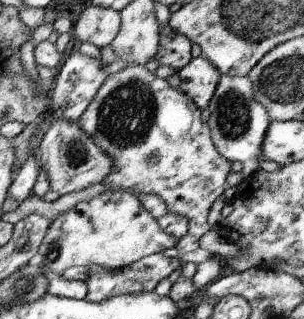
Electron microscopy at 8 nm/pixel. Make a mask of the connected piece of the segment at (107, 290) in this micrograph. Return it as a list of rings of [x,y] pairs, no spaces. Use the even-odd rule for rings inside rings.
[[[163,252],[141,258],[127,267],[120,268],[119,270],[123,270],[123,273],[119,273],[118,275],[115,275],[115,269],[113,268],[92,265],[91,267],[87,267],[90,270],[91,277],[86,281],[88,292],[85,296],[85,300],[91,303],[97,303],[125,294],[153,292],[157,283],[162,279],[165,279],[165,277],[169,278],[173,274],[173,271],[175,271],[179,266],[183,266],[181,260],[177,257],[168,258],[163,254]]]

